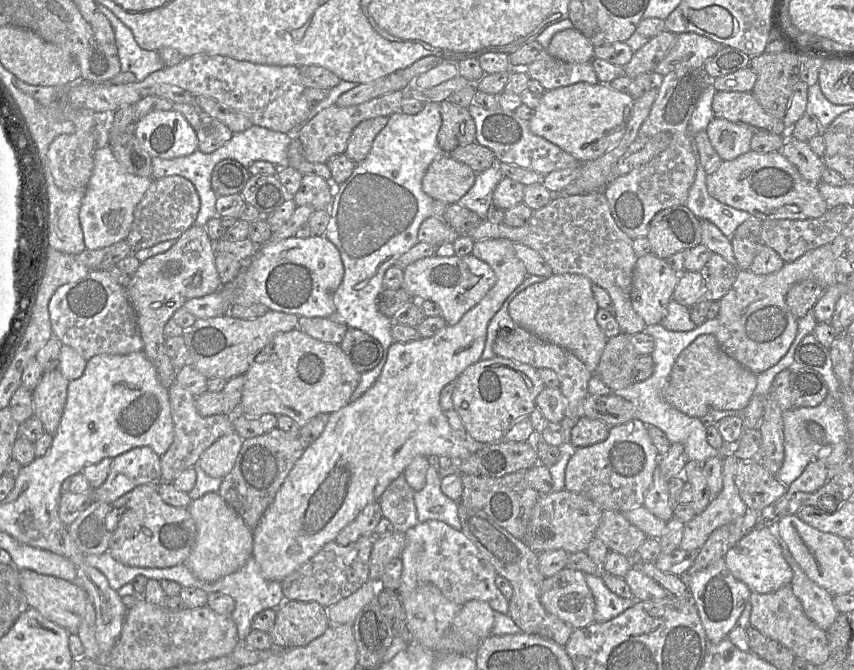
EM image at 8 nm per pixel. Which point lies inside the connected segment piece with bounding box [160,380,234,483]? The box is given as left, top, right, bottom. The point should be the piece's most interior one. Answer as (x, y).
(193, 433)

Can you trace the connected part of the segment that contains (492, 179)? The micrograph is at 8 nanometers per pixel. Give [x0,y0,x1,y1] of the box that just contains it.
[457,164,503,220]

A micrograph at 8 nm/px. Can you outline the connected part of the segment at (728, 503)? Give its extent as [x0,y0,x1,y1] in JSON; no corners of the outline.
[680,446,747,551]

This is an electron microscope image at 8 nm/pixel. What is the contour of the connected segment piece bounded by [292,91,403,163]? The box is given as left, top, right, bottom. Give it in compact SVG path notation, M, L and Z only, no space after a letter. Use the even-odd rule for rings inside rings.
M395 91L354 106L339 107L333 105L323 109L304 123L297 134L292 136L296 136L300 140L307 161L326 163L331 156L345 152L352 131L358 124L379 116L391 116L401 110L402 99L403 92Z

